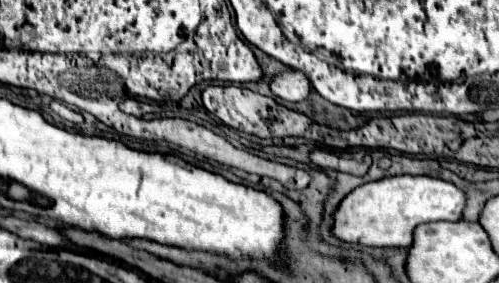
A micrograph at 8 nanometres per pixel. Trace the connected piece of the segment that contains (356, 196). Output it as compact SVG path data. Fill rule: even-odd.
M399 175L399 177L385 177L373 183L365 183L353 189L335 213L335 227L333 233L347 243L361 243L367 247L411 247L415 227L429 221L461 221L463 207L467 203L465 191L455 187L449 181L435 179L435 177L413 177L413 175Z

